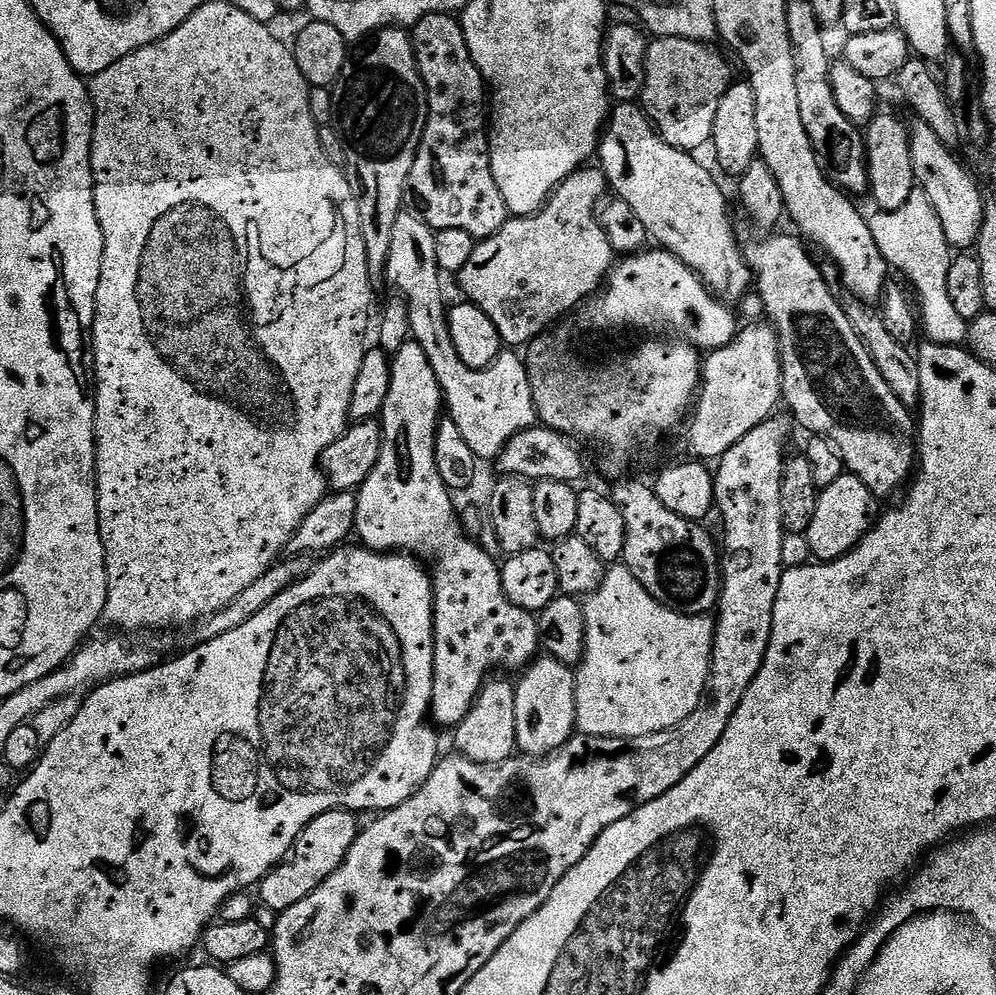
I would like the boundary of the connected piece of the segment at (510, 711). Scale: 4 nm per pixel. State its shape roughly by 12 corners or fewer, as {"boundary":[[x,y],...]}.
{"boundary":[[485,680],[455,751],[501,764],[517,751],[516,685]]}

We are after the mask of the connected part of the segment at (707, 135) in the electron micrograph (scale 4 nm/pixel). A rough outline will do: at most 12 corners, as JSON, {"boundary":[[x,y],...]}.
{"boundary":[[698,40],[649,43],[639,103],[665,142],[711,141],[734,76]]}

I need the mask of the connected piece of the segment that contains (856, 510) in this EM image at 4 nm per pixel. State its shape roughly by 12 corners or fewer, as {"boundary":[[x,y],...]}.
{"boundary":[[845,474],[820,489],[808,545],[842,558],[878,519],[876,497]]}

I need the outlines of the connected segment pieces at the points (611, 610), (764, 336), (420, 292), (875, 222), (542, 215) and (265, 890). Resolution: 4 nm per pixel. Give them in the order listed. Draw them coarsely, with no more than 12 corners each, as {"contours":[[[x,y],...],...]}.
{"contours":[[[607,569],[576,674],[579,735],[677,728],[716,622]],[[780,337],[703,357],[688,448],[716,462],[782,404]],[[401,211],[386,273],[481,461],[537,423],[528,365],[454,350],[436,232]],[[924,188],[868,225],[914,284],[921,329],[963,345],[969,321],[947,293],[954,254]],[[604,171],[565,178],[458,273],[523,349],[614,267]],[[347,810],[314,818],[258,885],[275,914],[338,870],[358,835]]]}

